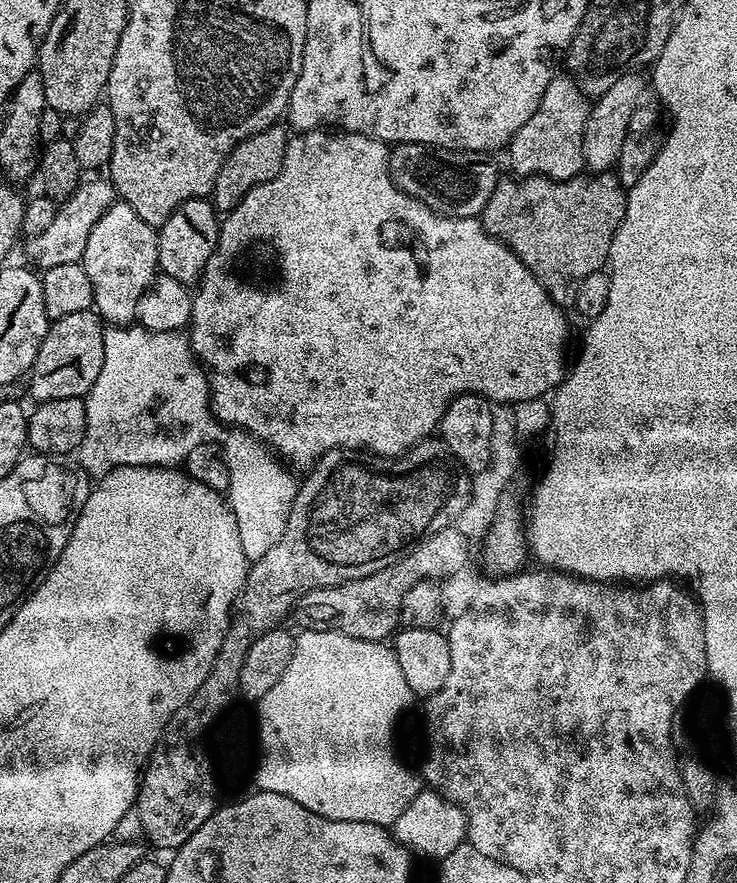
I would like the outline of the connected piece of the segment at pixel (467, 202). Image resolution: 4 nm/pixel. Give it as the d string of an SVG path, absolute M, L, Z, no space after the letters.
M392 144L388 157L388 173L407 196L413 196L433 212L458 216L479 217L490 194L496 189L498 173L492 165L492 156L486 152L462 152L451 148L438 148L431 144Z

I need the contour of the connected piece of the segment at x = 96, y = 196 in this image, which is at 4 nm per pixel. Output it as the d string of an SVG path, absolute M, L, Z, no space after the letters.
M107 178L85 179L72 191L72 195L57 207L50 226L42 230L42 234L33 236L27 241L28 256L33 260L31 263L40 270L81 263L86 250L86 242L90 238L90 230L94 230L98 218L102 218L102 214L106 214L109 206L117 203L117 200L116 189L112 187L111 180Z

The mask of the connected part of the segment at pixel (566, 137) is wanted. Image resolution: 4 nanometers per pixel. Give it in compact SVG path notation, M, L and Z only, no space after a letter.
M553 75L551 82L548 83L546 90L540 96L534 114L530 114L528 121L512 135L511 140L506 145L508 160L512 163L512 168L516 171L513 173L517 177L548 176L552 180L569 180L581 175L582 169L585 167L584 157L580 155L580 151L582 150L584 127L588 121L590 111L590 100L577 88L576 82L571 75L563 75Z

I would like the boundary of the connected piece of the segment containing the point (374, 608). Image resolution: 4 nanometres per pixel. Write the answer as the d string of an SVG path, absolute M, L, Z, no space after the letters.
M454 526L437 528L434 534L425 536L401 560L378 570L374 574L338 586L315 588L304 593L294 605L294 620L296 616L297 622L301 624L299 627L306 632L337 632L338 634L346 634L350 638L387 641L397 631L400 624L400 607L402 606L402 598L406 598L406 590L418 586L418 582L423 580L444 582L447 576L458 575L468 560L468 546L470 546L470 540L460 534Z

